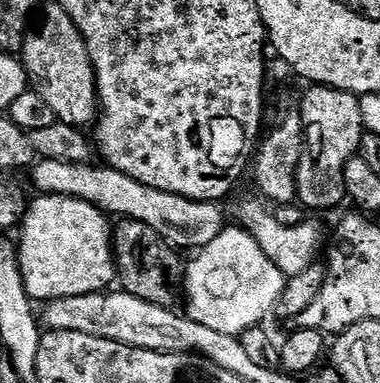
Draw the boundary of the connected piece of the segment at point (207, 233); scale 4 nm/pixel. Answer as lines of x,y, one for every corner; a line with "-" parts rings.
41,159
31,171
30,176
42,194
66,195
69,198
82,199
92,204
104,214
121,219
134,219
138,223
148,224
165,239
171,247
180,250
188,248
190,252
202,249
216,240
226,228
224,216
217,203
198,202
180,197
179,194
160,192
124,176
118,170
95,164
72,164
66,161

